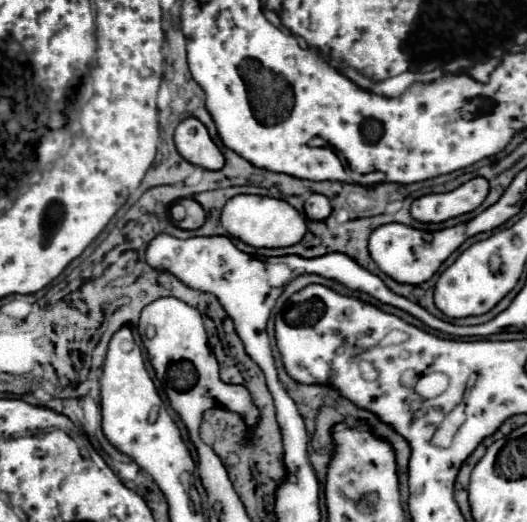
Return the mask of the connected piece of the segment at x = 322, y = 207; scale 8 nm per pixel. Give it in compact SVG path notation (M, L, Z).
M319 193L309 195L309 199L305 201L305 215L311 221L327 219L329 213L331 213L331 203L329 203L329 199L325 195L319 195Z

